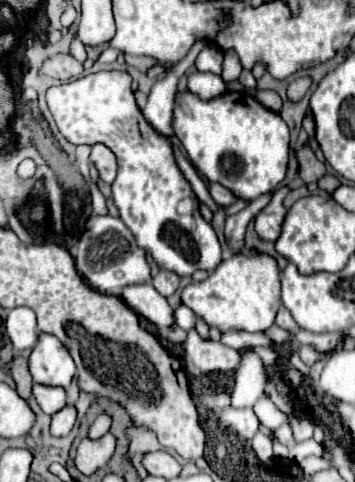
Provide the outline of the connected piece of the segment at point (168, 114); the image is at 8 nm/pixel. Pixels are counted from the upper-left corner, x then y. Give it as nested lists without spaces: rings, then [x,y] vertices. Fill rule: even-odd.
[[[198,40],[187,56],[178,62],[171,71],[162,78],[158,80],[150,94],[148,94],[148,104],[144,106],[142,114],[146,116],[146,120],[150,122],[150,126],[170,138],[174,132],[172,132],[172,120],[174,120],[174,100],[176,100],[176,94],[178,94],[178,81],[180,77],[187,74],[189,69],[195,69],[194,58],[198,56],[198,52],[206,46],[206,40]]]

